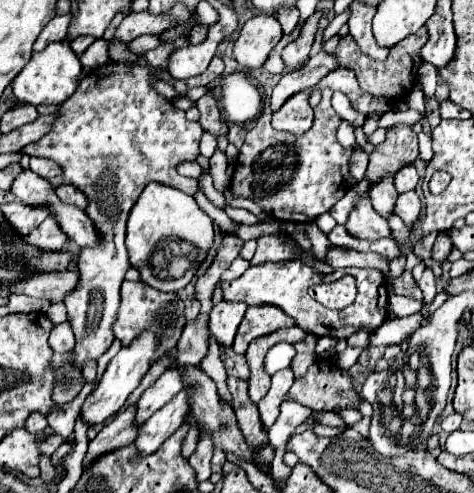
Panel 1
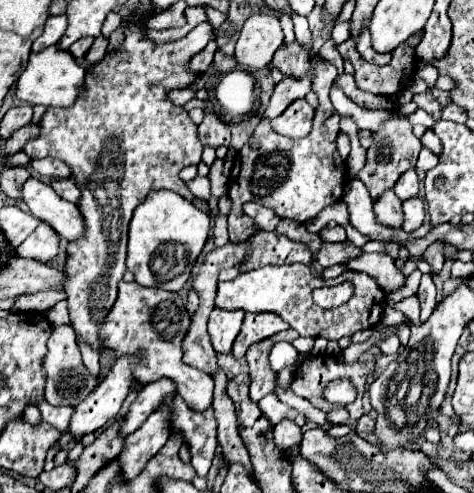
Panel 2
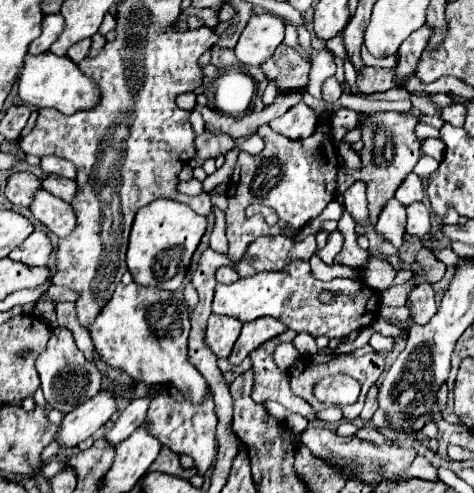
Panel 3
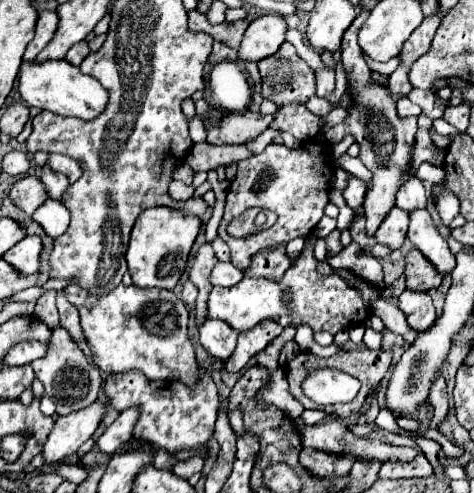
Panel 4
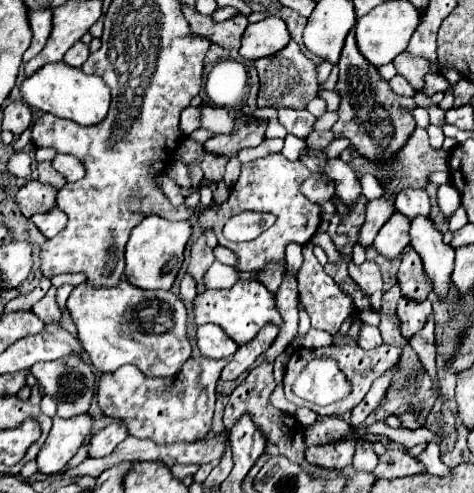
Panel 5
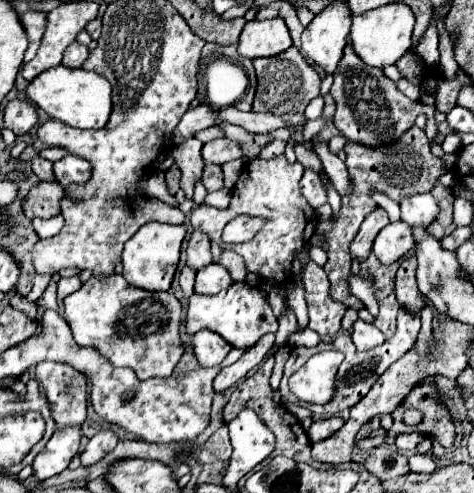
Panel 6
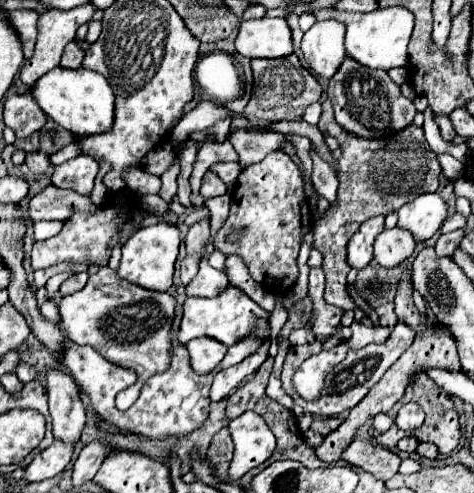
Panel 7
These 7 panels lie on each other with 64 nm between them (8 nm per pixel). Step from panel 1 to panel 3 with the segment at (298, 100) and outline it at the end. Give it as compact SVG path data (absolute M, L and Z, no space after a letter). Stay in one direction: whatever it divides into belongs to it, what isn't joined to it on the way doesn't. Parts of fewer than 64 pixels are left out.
M304 102L292 106L284 116L270 122L270 128L278 134L284 134L288 138L308 138L314 132L314 126L318 122L316 112L306 106Z

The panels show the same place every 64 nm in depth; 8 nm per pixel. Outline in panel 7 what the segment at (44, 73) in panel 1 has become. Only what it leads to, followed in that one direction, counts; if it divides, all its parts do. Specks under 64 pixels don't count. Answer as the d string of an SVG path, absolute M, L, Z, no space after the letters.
M58 66L50 70L40 80L36 80L32 96L46 112L46 116L50 116L56 124L60 124L74 136L106 132L114 122L114 94L108 80L104 80L104 76L100 76L98 72L86 68L64 70Z

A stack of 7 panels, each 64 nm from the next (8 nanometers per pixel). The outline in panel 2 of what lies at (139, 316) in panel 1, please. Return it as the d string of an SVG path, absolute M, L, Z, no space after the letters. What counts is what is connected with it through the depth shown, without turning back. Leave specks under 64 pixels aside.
M122 280L118 300L112 306L110 314L106 316L100 336L104 338L104 346L116 350L116 356L142 352L142 360L134 372L138 382L148 384L162 376L168 376L176 382L176 392L184 398L184 402L192 410L204 412L212 404L214 380L206 372L200 372L182 362L180 342L186 336L188 326L190 326L190 316L178 292L166 292L160 288L144 288L136 282Z

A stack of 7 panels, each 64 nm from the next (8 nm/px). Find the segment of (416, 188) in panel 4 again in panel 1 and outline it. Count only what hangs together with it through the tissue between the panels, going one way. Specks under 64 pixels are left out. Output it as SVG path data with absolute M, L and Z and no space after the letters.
M406 164L400 172L396 172L394 184L396 184L396 190L398 190L398 192L414 190L416 184L418 184L418 172L416 172L414 164Z

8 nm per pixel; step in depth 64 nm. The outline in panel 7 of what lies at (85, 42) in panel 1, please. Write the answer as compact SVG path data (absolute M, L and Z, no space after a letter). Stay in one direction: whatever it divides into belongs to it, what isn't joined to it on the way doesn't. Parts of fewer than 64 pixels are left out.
M72 42L72 44L68 44L64 48L60 66L62 68L80 68L82 66L82 58L84 58L84 50L76 42Z

